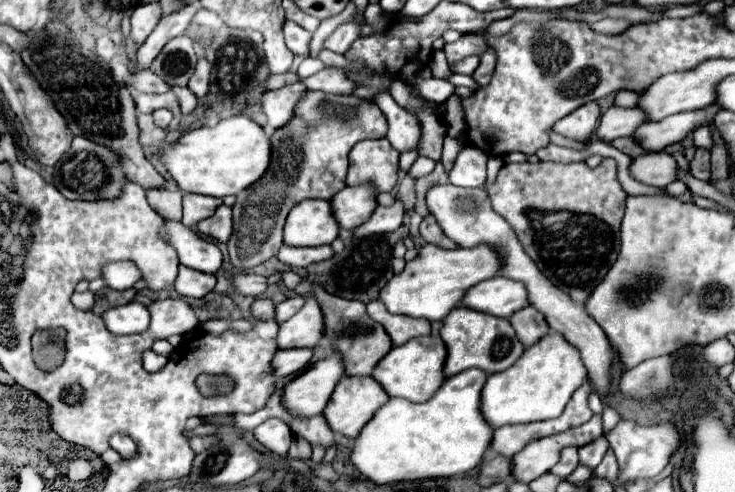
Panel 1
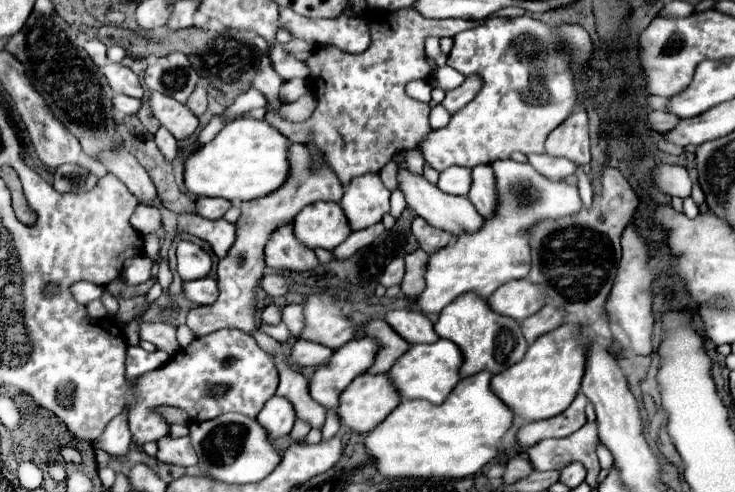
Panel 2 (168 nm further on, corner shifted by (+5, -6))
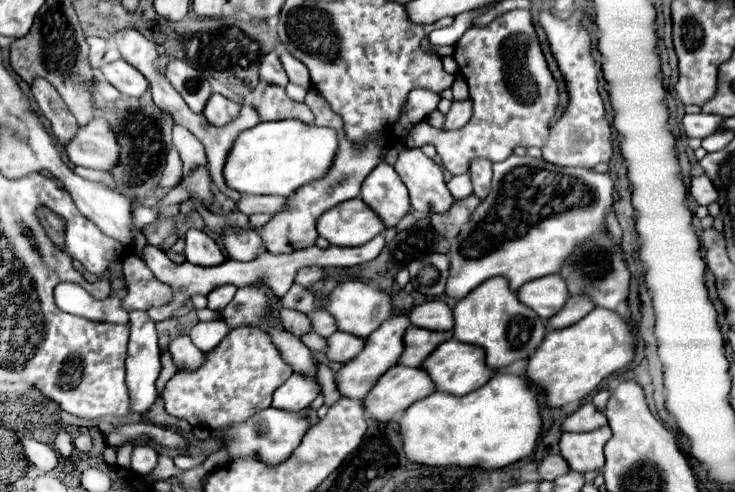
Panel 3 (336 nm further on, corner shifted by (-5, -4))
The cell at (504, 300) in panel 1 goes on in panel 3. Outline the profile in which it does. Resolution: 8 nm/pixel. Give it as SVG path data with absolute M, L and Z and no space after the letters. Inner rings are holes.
M550 274L526 282L518 288L516 294L522 300L522 304L532 308L542 320L548 320L564 306L568 298L568 288L558 274Z

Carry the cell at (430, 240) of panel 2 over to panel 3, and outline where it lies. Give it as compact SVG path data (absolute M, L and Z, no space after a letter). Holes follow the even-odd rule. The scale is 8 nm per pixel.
M468 196L464 200L456 200L454 208L444 212L444 214L434 214L432 216L432 226L442 238L454 238L460 228L470 220L474 208L480 204L476 196Z

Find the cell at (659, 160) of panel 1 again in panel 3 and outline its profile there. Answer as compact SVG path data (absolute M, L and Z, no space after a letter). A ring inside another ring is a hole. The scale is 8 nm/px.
M694 176L694 178L692 178L692 182L690 182L690 196L692 196L698 204L702 204L702 206L718 200L718 192L716 192L716 188L712 186L712 182L708 180L708 176Z

